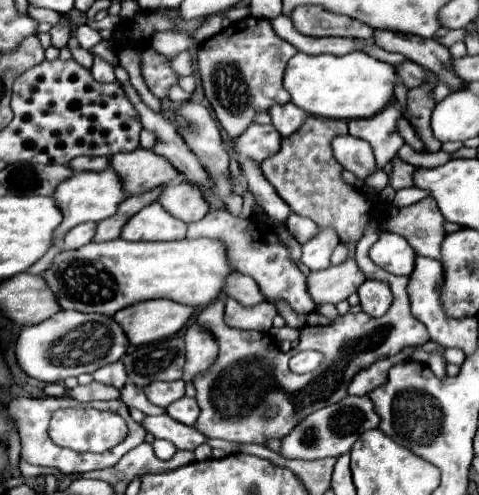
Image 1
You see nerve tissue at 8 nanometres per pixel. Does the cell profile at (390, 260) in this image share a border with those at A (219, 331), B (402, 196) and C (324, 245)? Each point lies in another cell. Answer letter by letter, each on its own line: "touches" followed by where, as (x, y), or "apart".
A: touches (379, 265)
B: apart
C: apart

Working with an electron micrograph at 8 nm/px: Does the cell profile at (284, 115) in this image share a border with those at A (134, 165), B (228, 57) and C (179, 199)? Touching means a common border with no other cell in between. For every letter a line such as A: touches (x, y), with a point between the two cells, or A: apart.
A: apart
B: touches (278, 103)
C: apart

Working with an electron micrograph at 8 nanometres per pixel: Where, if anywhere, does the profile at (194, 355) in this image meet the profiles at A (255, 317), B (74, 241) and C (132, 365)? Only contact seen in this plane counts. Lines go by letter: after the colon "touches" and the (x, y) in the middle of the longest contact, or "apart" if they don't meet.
A: apart
B: apart
C: touches (185, 355)

